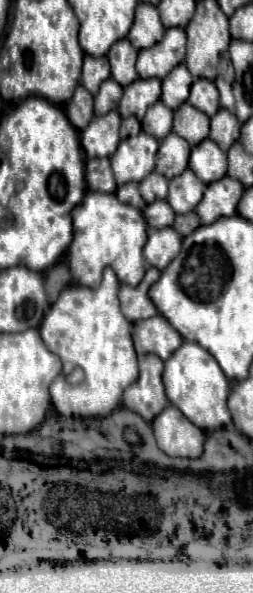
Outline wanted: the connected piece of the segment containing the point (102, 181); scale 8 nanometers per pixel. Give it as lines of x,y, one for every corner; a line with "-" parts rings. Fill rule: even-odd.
94,158
86,162
86,182
90,190
98,192
114,192
116,182
110,170
110,160
108,158

